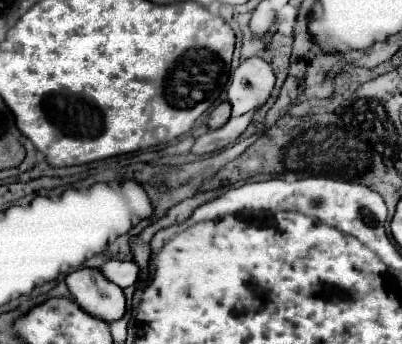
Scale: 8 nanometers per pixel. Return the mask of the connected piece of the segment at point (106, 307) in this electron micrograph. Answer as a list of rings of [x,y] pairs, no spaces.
[[[79,268],[67,274],[65,282],[73,294],[73,300],[93,318],[111,324],[125,316],[123,288],[119,290],[119,286],[107,280],[101,270]]]

